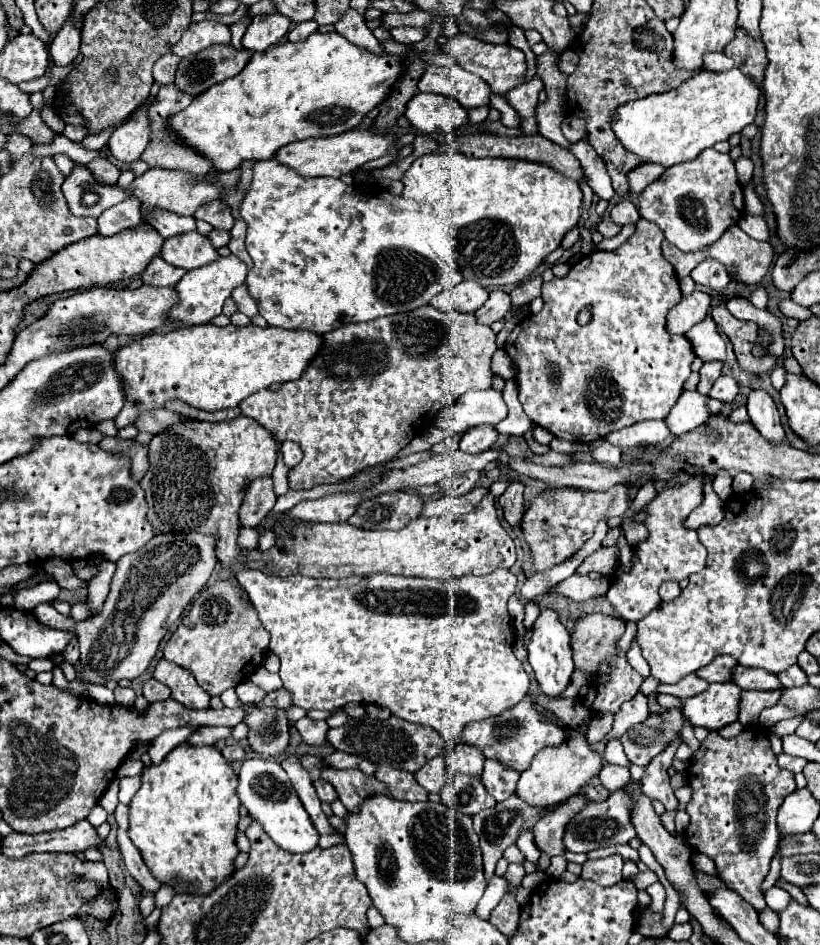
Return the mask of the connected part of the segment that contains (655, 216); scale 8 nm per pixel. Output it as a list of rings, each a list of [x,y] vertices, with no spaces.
[[[708,148],[696,160],[668,168],[660,180],[646,186],[646,190],[640,194],[638,210],[642,218],[658,224],[660,230],[664,232],[664,238],[682,252],[704,250],[706,246],[714,244],[744,214],[744,196],[742,196],[742,186],[738,184],[734,162],[730,160],[728,154],[720,154],[714,148]]]

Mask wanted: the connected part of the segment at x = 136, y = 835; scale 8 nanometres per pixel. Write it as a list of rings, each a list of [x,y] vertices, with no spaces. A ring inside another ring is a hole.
[[[176,746],[158,766],[144,768],[144,780],[140,790],[128,808],[128,836],[140,850],[150,874],[164,886],[174,886],[174,892],[210,894],[222,880],[234,874],[234,860],[240,854],[236,846],[238,808],[236,796],[238,778],[226,758],[214,746]]]

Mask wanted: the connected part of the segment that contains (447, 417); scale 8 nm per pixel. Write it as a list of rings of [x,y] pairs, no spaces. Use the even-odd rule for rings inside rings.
[[[494,388],[466,392],[454,404],[454,408],[440,410],[435,425],[450,432],[466,432],[480,424],[498,424],[506,418],[508,408],[502,394]]]

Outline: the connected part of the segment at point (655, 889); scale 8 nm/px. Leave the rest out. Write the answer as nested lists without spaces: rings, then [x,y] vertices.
[[[656,882],[656,884],[648,886],[646,892],[648,892],[650,898],[652,898],[650,908],[652,908],[654,912],[662,912],[662,910],[664,910],[664,902],[666,902],[666,890],[664,890],[664,886],[662,886],[660,882]]]

